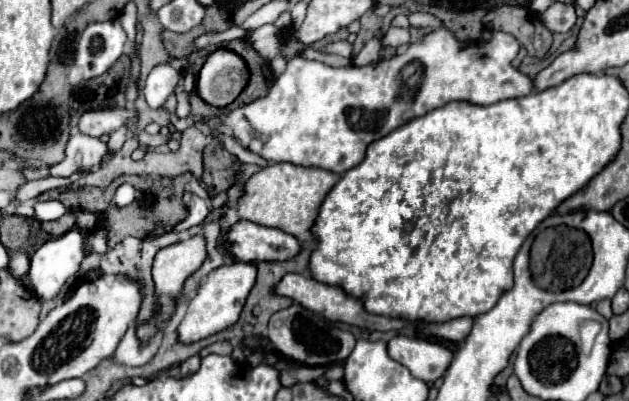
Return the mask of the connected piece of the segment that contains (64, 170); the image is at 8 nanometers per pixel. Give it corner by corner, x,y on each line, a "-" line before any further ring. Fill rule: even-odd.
73,133
67,141
65,159
53,167
39,167
39,169
23,169
26,181
57,175
57,177
69,177
75,171
89,169
97,171
101,167
103,157
107,155
107,143
95,137
87,137
83,133

